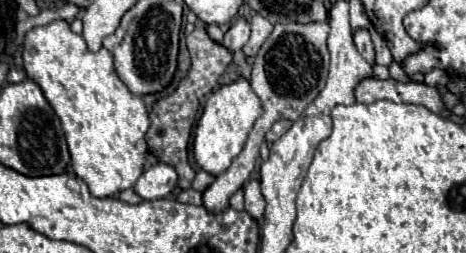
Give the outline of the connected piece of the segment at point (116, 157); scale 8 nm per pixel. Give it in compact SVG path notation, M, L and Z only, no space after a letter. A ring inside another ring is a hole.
M53 21L53 23L49 23L49 25L35 27L35 29L31 29L31 31L25 35L25 39L23 39L23 67L25 67L27 77L29 77L31 81L35 81L35 83L41 87L45 99L49 101L49 105L53 107L53 111L55 111L57 117L61 119L61 127L63 127L63 133L65 133L65 139L67 139L69 151L71 151L71 165L73 165L73 171L75 171L77 177L81 177L81 179L89 185L91 195L95 195L95 197L117 197L119 191L133 187L133 183L135 183L135 181L139 179L139 175L143 173L143 165L145 165L145 157L147 157L145 133L147 133L147 129L149 129L149 117L147 117L147 107L145 107L143 99L141 99L139 95L133 95L133 93L129 91L129 87L119 79L119 75L117 75L117 71L115 71L115 67L113 67L113 55L111 55L105 47L101 47L97 53L89 51L85 39L83 39L81 35L73 33L73 31L69 29L69 23L67 23L67 21Z

